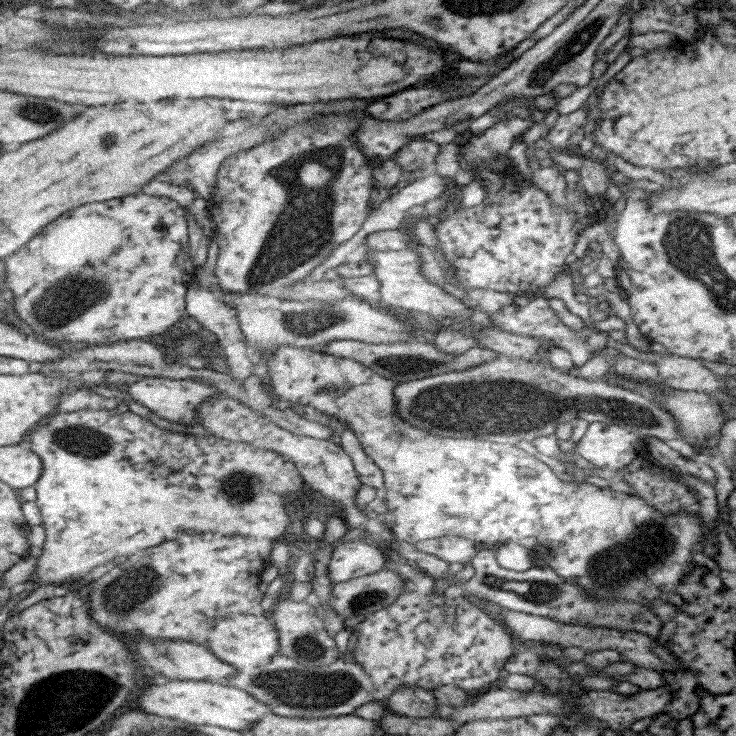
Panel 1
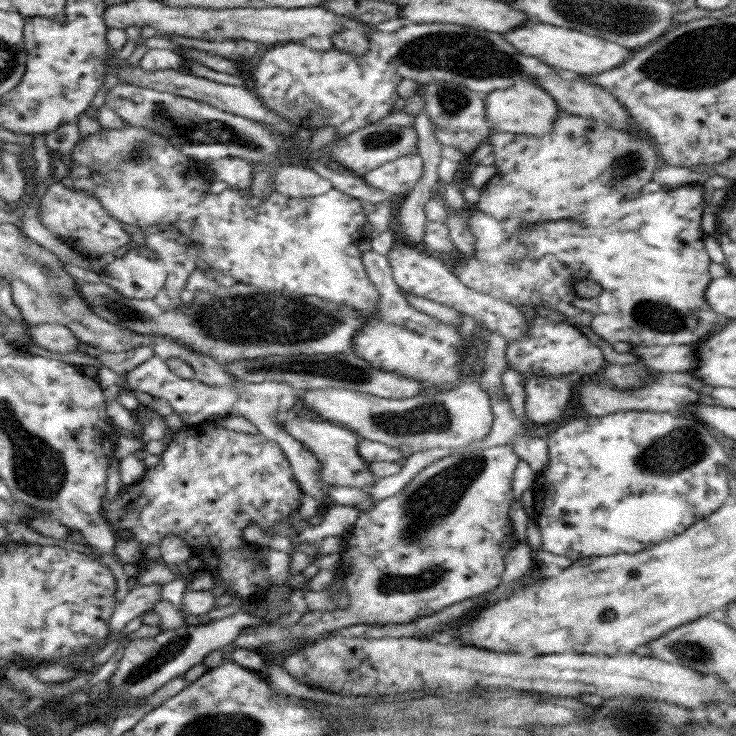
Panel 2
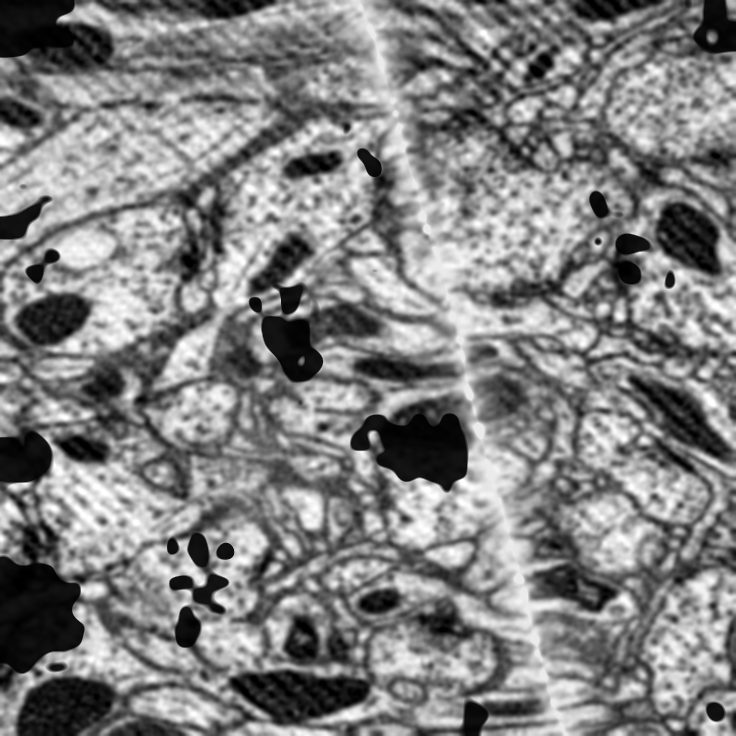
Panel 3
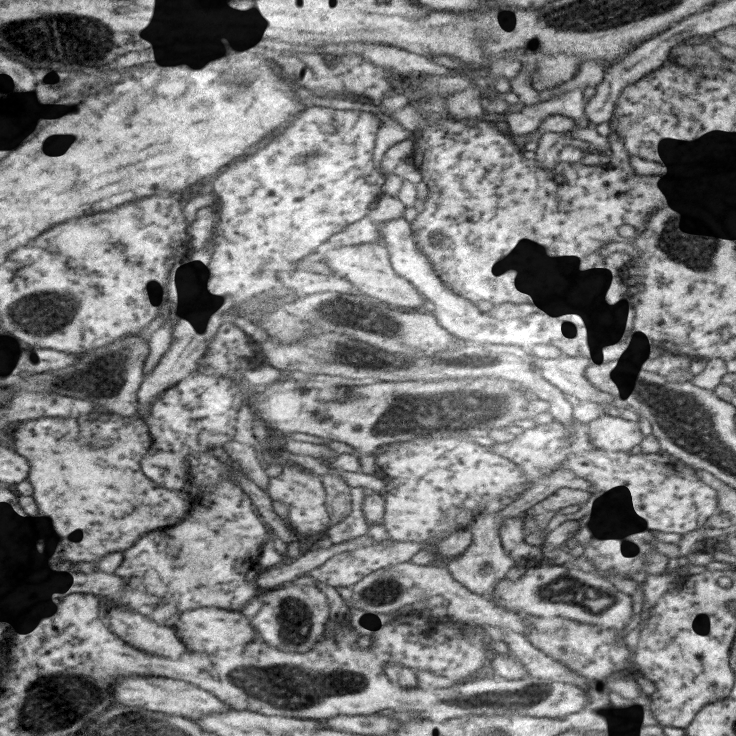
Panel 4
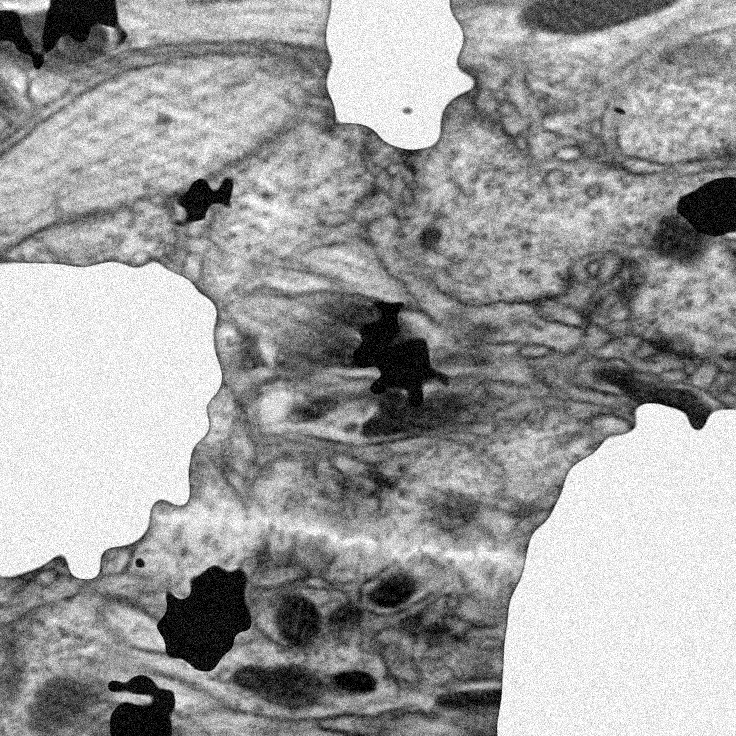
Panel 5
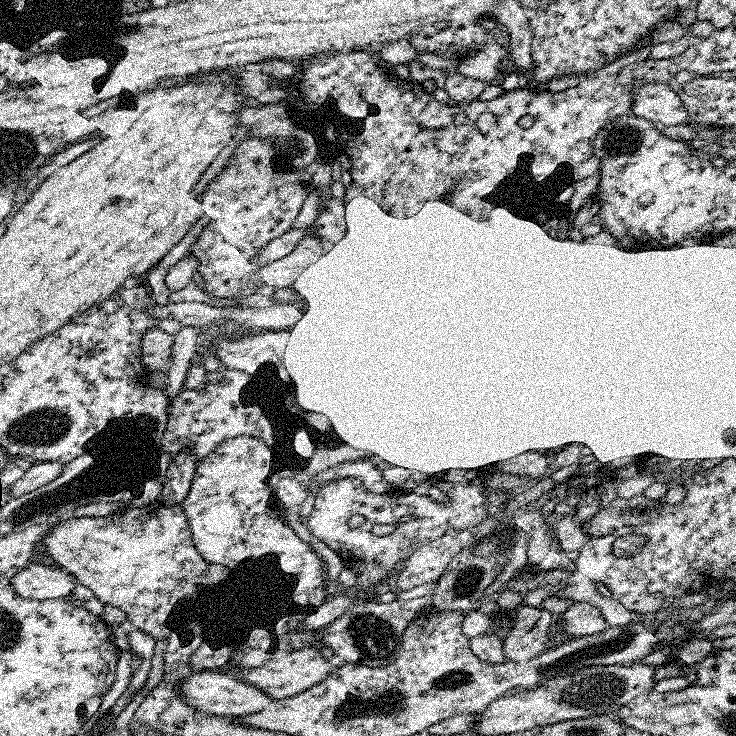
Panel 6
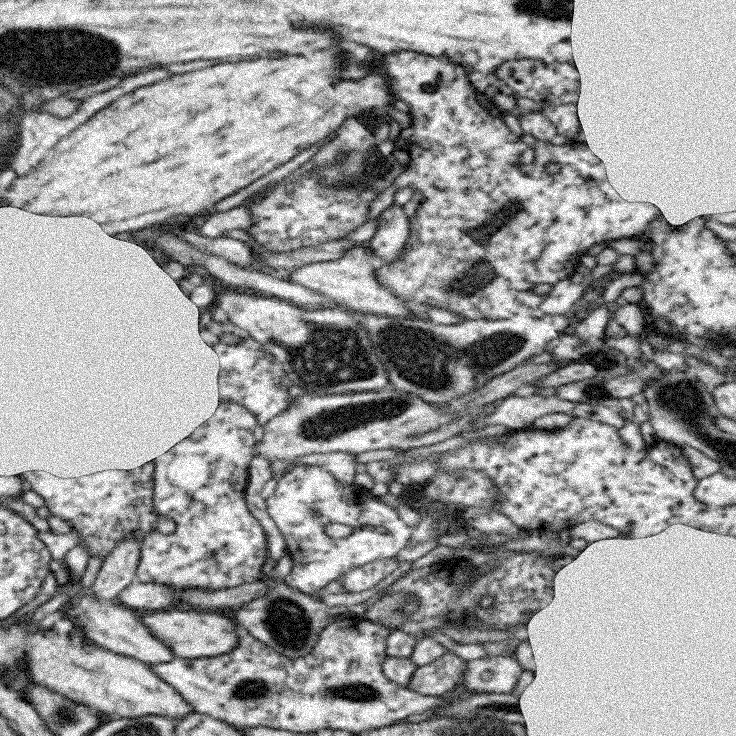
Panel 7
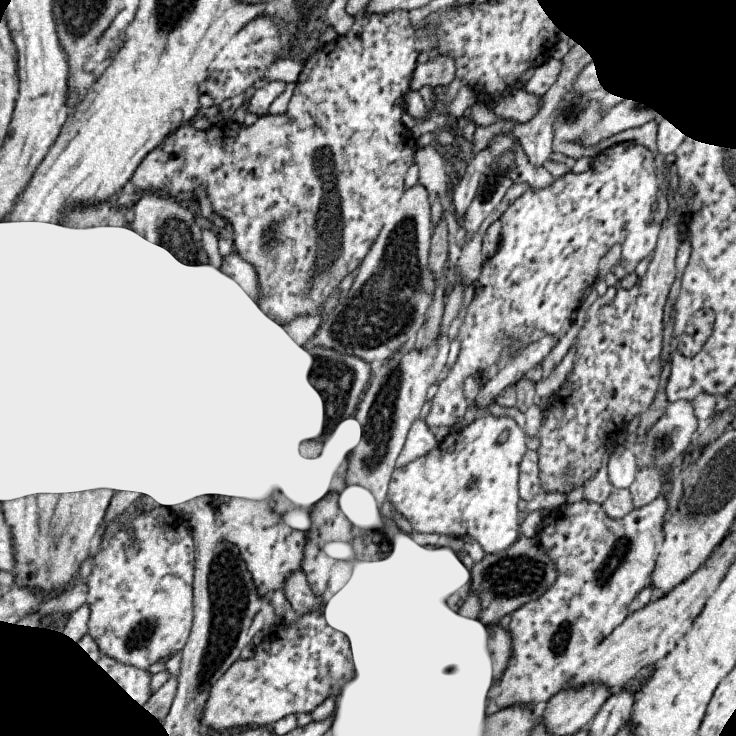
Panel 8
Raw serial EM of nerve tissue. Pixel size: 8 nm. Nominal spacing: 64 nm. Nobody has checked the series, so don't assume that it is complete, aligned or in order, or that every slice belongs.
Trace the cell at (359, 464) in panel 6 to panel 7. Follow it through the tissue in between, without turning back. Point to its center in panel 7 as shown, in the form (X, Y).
(341, 465)

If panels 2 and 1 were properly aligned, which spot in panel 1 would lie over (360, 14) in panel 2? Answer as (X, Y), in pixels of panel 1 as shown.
(402, 720)

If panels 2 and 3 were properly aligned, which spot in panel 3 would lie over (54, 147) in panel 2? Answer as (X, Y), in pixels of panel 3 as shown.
(696, 557)

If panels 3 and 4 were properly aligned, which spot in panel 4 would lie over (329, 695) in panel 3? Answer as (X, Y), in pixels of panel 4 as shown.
(327, 687)

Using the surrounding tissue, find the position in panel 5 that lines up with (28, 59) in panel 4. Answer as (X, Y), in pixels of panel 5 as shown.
(21, 58)

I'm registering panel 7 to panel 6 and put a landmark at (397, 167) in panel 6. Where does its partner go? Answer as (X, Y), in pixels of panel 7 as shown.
(452, 182)

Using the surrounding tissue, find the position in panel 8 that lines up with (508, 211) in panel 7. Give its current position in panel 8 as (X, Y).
(325, 164)

